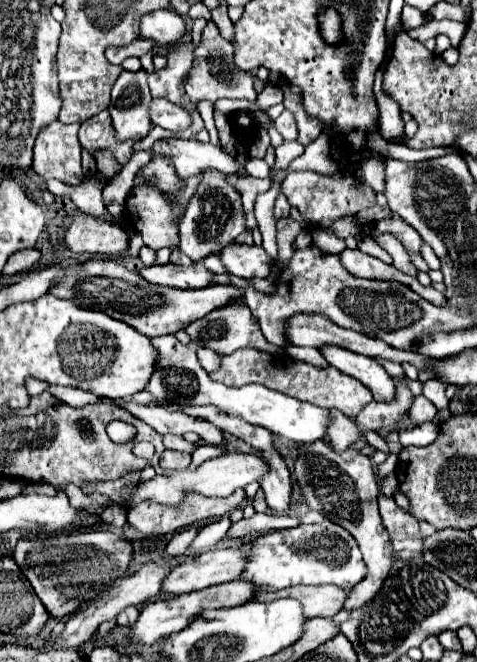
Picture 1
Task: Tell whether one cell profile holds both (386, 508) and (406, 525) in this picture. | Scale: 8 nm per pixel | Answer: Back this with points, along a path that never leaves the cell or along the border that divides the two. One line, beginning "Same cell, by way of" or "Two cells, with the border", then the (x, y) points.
Same cell, by way of (388, 516)

